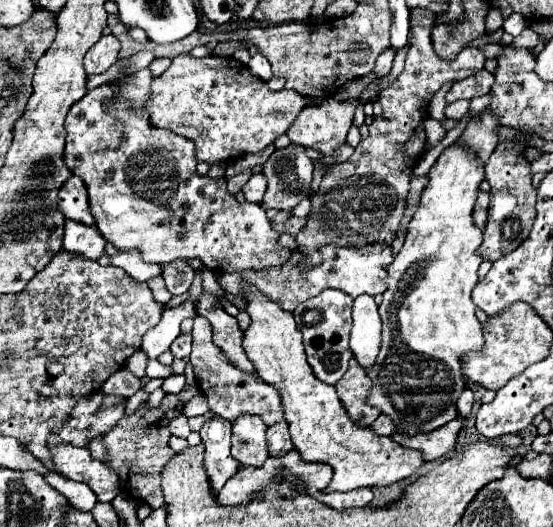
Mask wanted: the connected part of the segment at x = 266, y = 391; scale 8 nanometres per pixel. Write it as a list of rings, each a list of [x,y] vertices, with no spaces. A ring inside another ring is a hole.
[[[198,315],[194,317],[194,331],[192,331],[192,353],[190,353],[190,363],[194,367],[194,375],[198,381],[200,391],[206,395],[210,403],[210,411],[216,415],[234,421],[242,413],[256,413],[262,417],[266,425],[274,425],[276,421],[282,419],[282,405],[278,401],[278,391],[270,385],[266,385],[260,377],[242,373],[236,369],[224,355],[222,351],[214,345],[212,341],[212,325],[206,317]]]

